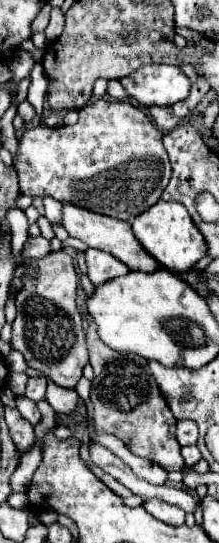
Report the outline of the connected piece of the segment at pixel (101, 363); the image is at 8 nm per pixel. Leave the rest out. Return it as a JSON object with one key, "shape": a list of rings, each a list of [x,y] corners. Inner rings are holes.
{"shape":[[[94,322],[88,326],[88,352],[90,364],[94,368],[90,390],[94,428],[98,432],[118,436],[128,446],[128,450],[140,458],[148,458],[166,470],[182,470],[184,460],[180,458],[180,444],[176,442],[176,418],[148,370],[148,360],[120,354],[106,346],[100,340]]]}

